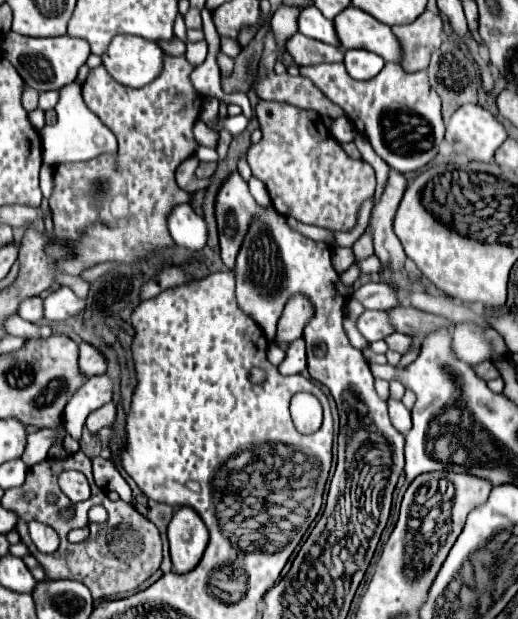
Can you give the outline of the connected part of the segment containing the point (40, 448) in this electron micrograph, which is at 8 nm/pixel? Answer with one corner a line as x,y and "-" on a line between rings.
62,428
60,432
58,430
38,430
34,434
28,436
28,444
26,444
26,450
22,454
22,462
26,466
32,466
32,464
38,464
42,462
46,456
48,456
48,450
50,446
58,440
58,438
64,438
68,436
68,430

